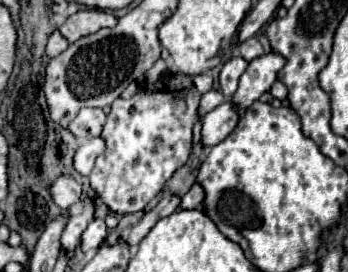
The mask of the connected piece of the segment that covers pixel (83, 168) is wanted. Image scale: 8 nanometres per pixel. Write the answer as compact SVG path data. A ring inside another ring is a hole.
M102 136L90 138L86 144L82 144L74 156L74 168L80 174L88 174L96 162L96 158L106 150L106 142Z

